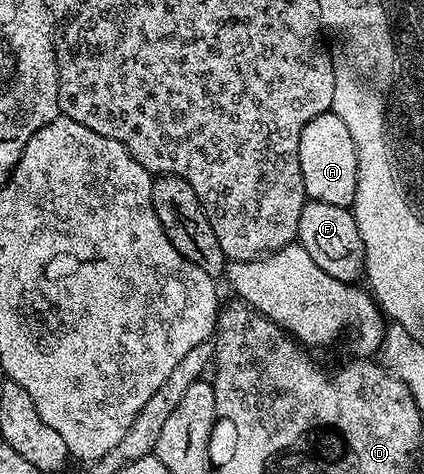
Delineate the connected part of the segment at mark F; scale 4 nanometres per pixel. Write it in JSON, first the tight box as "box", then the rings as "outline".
{"box":[296,200,366,283],"outline":[[[307,200],[300,211],[296,241],[304,247],[304,251],[308,251],[308,255],[312,255],[314,262],[324,267],[324,271],[328,271],[328,275],[332,275],[334,279],[354,283],[363,276],[366,263],[364,243],[360,239],[360,231],[350,209],[335,207],[332,203]]]}

